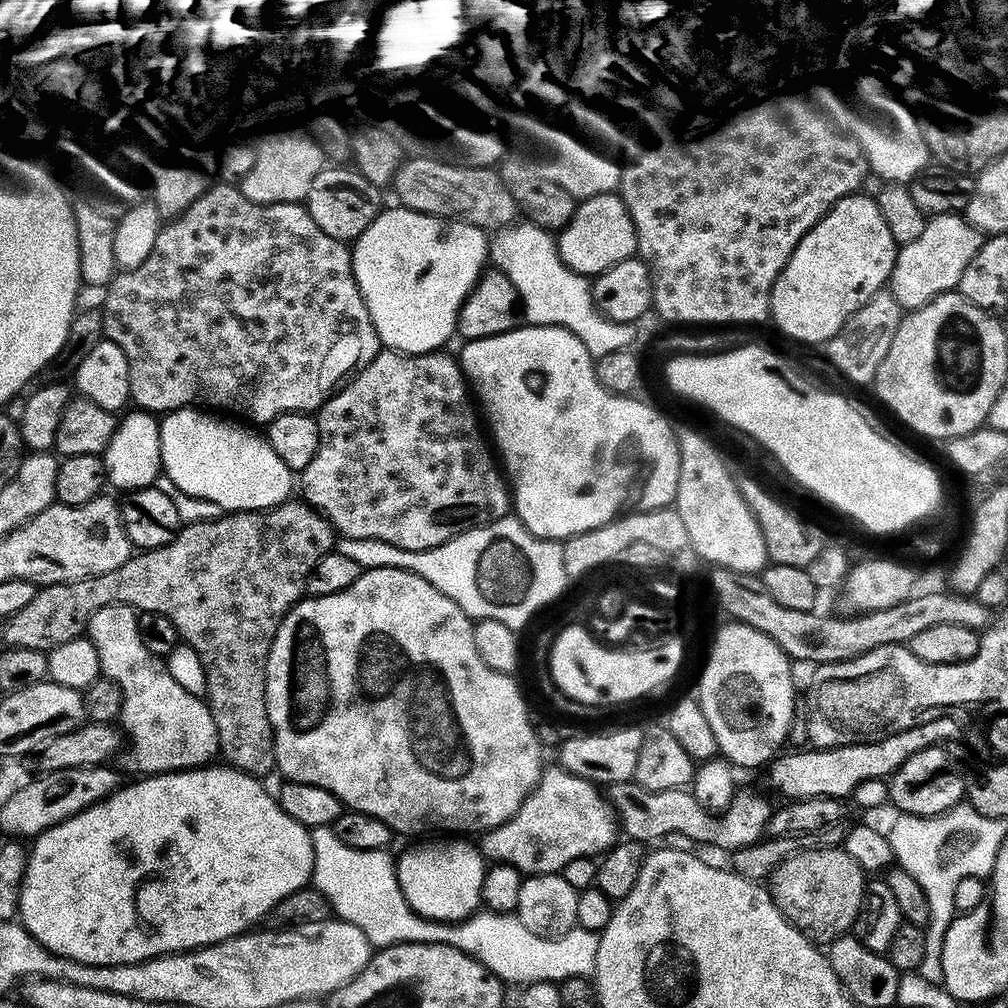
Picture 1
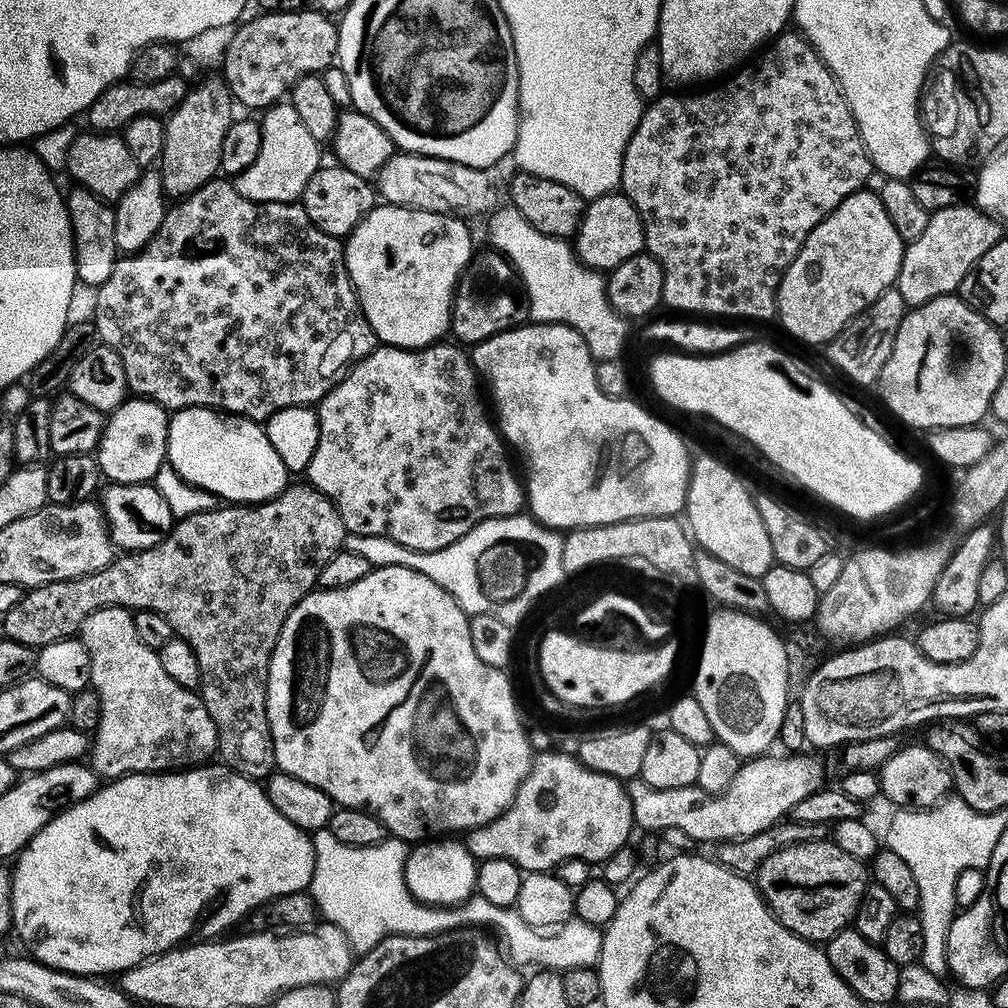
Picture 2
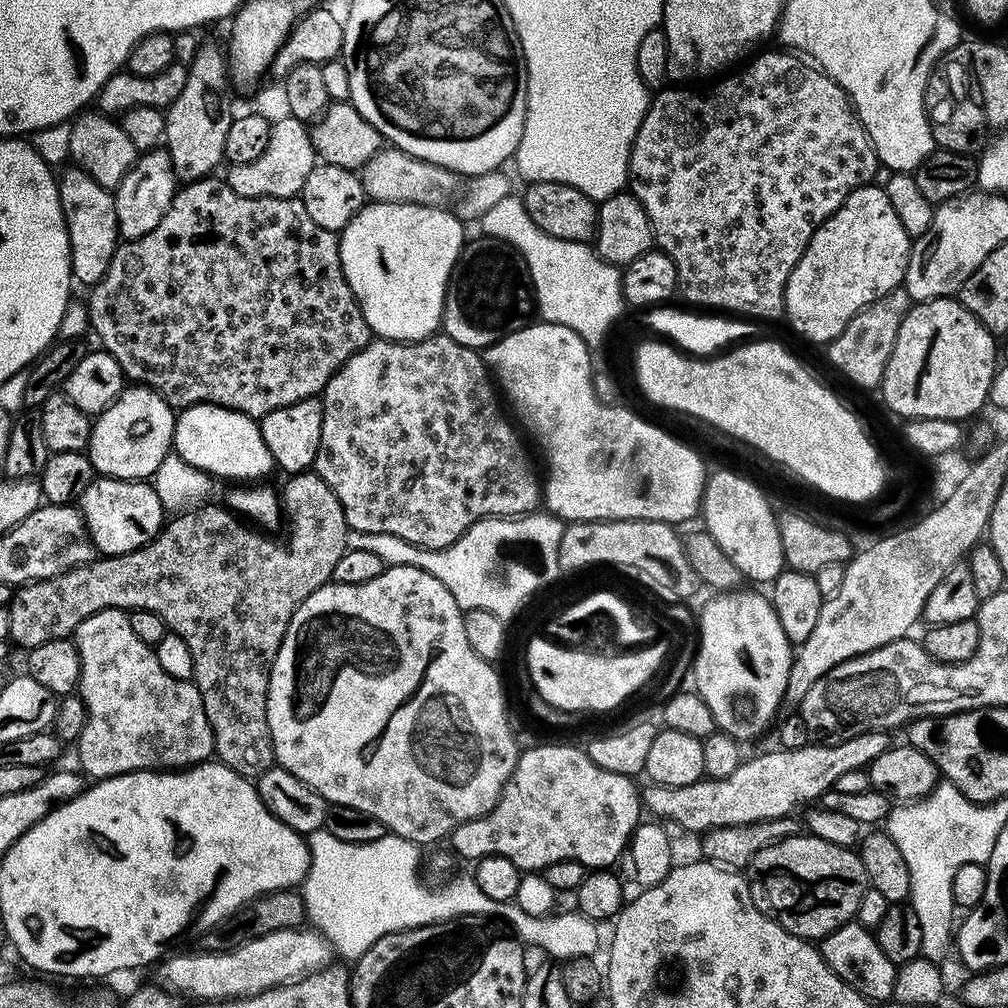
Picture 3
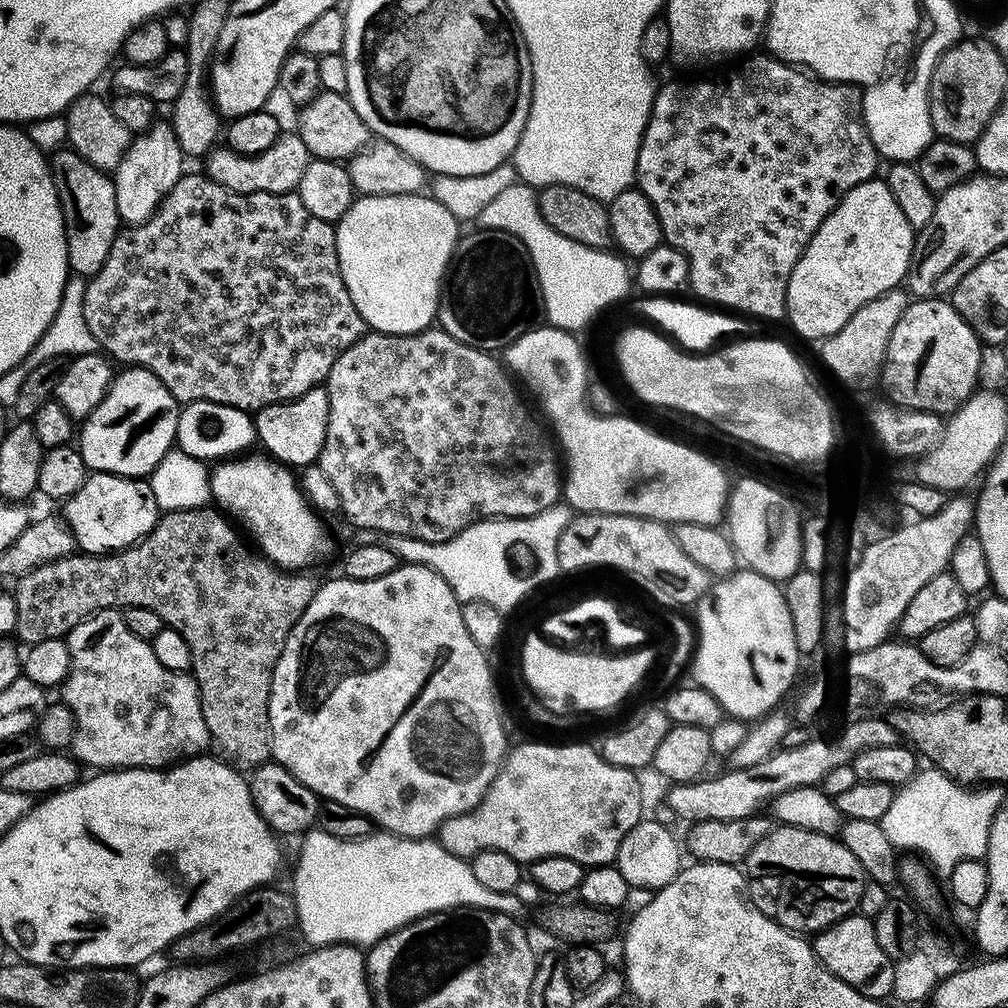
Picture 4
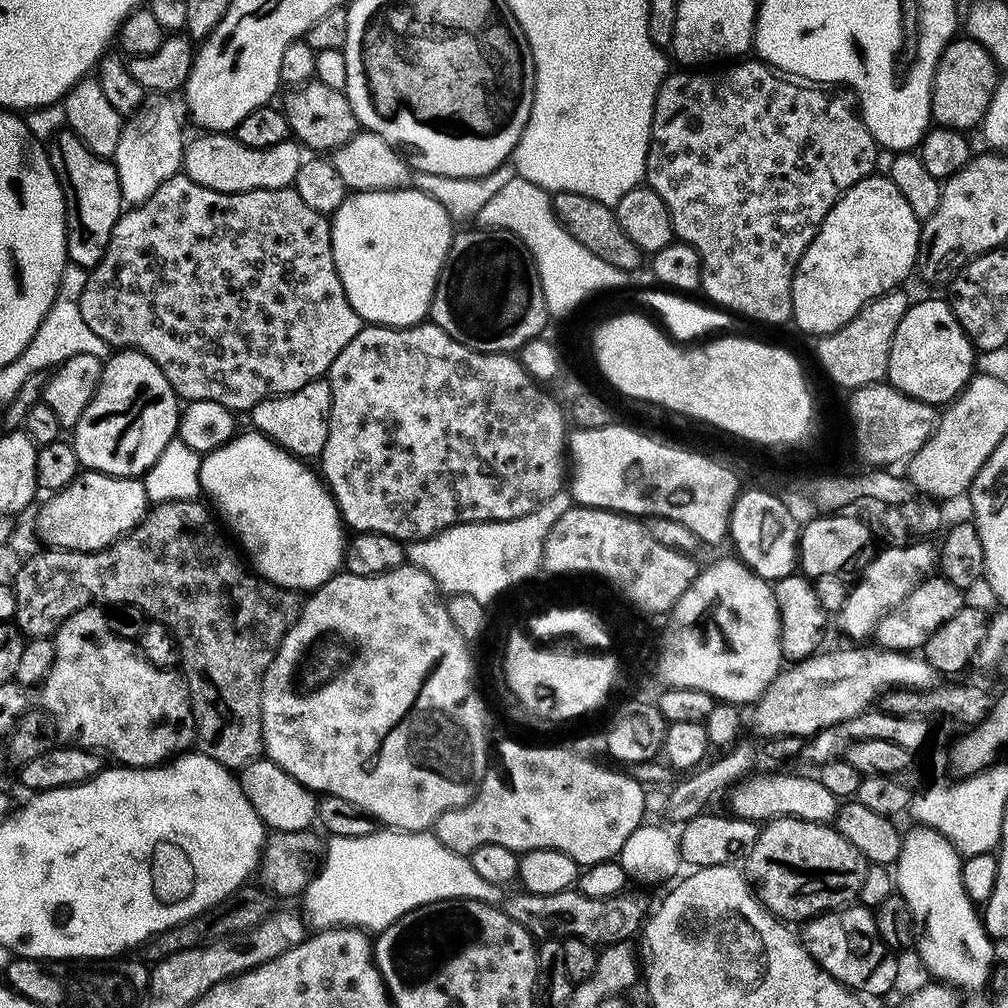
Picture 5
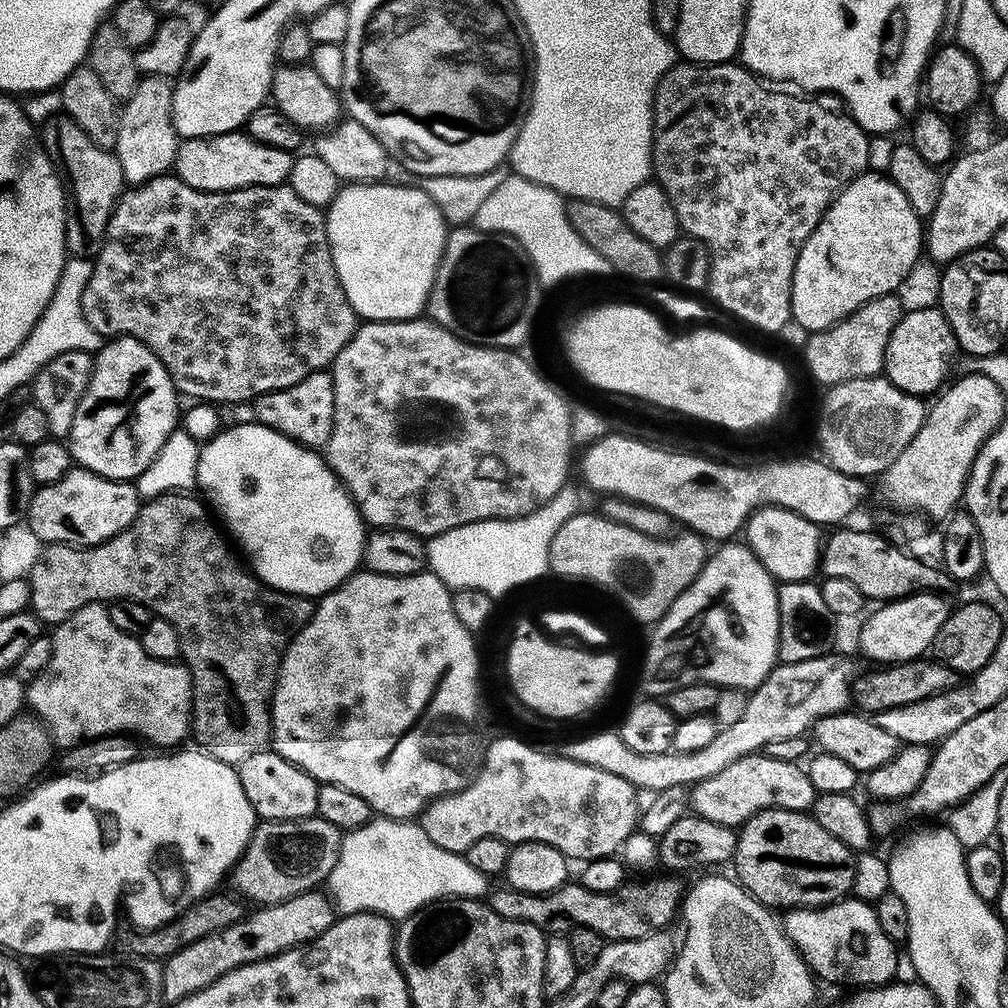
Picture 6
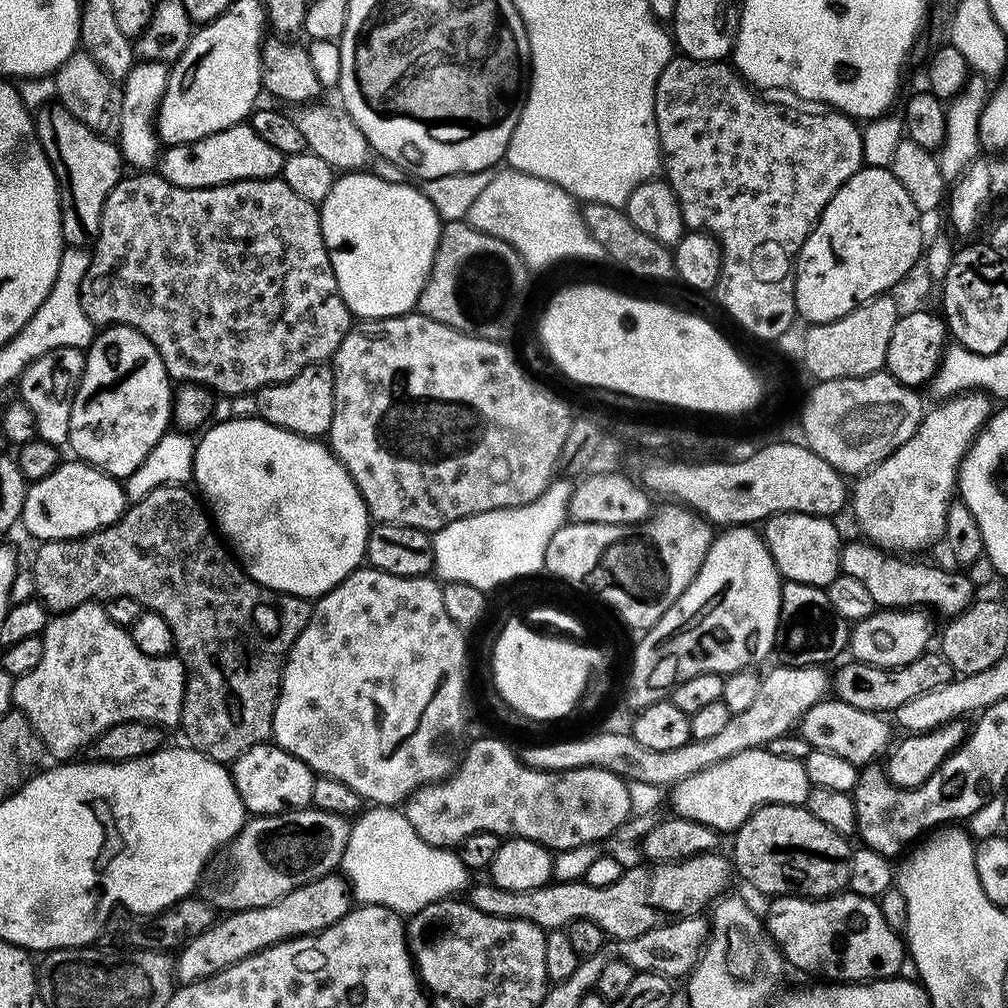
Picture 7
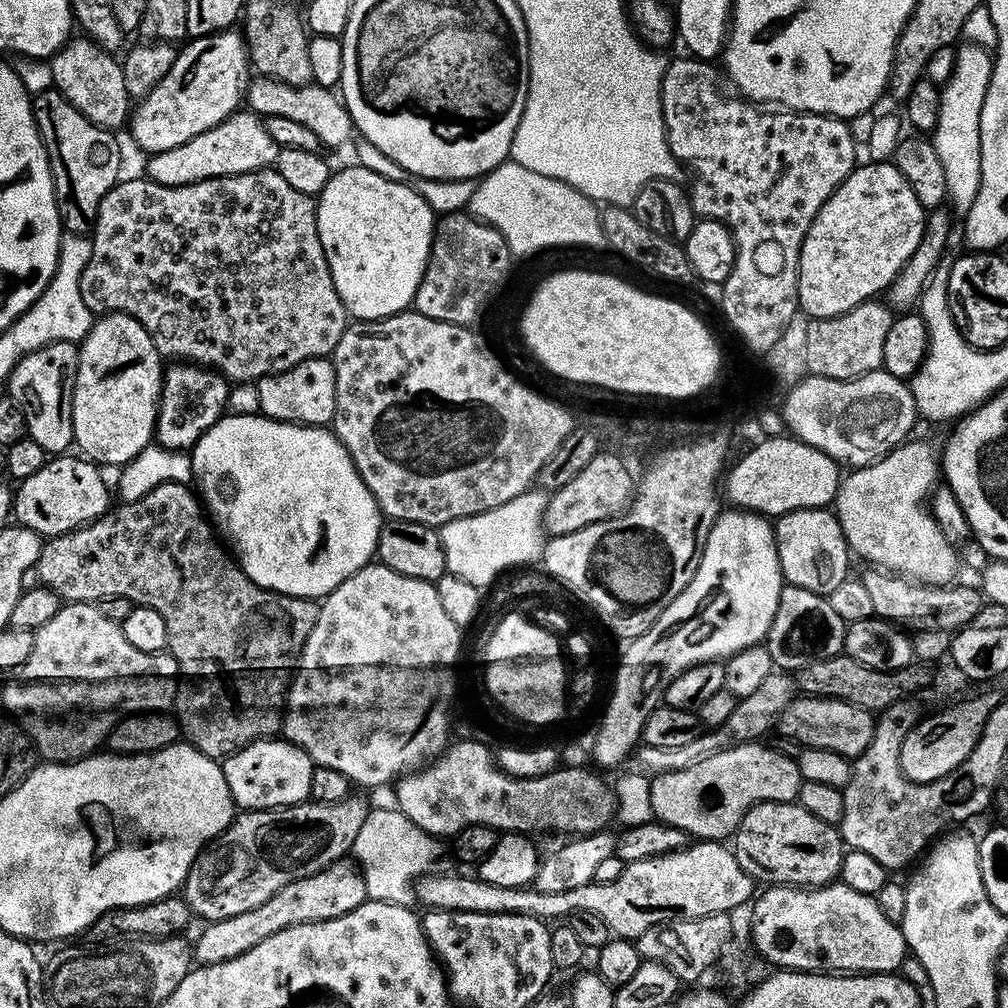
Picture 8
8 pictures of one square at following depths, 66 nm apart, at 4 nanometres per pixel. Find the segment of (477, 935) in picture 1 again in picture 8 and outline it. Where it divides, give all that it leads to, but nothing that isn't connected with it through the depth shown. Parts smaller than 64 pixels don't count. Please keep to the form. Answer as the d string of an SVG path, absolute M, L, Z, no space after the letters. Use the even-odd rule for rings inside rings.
M389 808L369 811L366 822L362 822L362 830L358 830L358 838L352 843L351 851L354 853L355 863L364 873L367 899L408 904L414 896L412 883L437 867L436 859L440 852L436 849L437 841L433 837Z

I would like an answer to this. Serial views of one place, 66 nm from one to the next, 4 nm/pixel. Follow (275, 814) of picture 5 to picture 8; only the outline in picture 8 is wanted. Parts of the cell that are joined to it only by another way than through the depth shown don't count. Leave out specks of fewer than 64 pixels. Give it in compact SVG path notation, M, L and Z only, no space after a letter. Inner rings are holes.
M265 738L246 744L237 752L223 757L222 767L226 786L230 786L232 803L240 810L259 810L261 808L288 808L292 804L303 804L310 797L310 774L313 762L297 744L283 738Z

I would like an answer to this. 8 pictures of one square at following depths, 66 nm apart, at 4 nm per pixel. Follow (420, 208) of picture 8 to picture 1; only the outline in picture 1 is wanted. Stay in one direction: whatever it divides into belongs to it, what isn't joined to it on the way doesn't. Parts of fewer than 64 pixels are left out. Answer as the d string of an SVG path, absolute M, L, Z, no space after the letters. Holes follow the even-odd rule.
M395 207L380 211L351 245L354 274L385 349L409 354L434 352L443 349L444 343L454 336L460 307L481 272L485 271L490 240L485 229L467 224L465 220L427 216L412 208Z

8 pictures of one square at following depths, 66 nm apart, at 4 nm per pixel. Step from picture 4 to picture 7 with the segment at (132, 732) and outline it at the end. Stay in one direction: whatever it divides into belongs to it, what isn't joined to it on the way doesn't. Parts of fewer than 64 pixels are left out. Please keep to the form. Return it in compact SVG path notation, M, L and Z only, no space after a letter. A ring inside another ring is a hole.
M89 602L74 606L68 612L53 615L40 636L42 658L38 666L26 674L15 677L12 703L34 726L38 738L44 743L49 757L57 756L64 762L75 752L83 753L89 744L110 726L137 720L157 725L165 730L179 725L184 705L184 687L188 681L184 664L175 654L151 656L142 654L134 646L131 631L127 627L110 622L103 603Z

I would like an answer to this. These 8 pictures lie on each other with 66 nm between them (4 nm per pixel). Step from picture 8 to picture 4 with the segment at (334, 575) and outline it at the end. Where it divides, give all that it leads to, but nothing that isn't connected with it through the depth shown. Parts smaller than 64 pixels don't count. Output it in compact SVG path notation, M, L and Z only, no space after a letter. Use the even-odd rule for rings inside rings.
M267 454L228 458L211 469L212 500L219 511L244 523L243 531L256 539L255 547L273 564L289 570L304 570L328 552L324 524L304 498L293 469Z

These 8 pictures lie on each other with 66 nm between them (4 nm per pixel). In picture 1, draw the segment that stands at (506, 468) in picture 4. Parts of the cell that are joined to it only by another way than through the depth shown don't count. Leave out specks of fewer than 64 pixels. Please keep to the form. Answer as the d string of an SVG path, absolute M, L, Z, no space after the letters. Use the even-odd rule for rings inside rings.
M382 350L372 361L363 365L343 387L333 392L328 397L328 401L318 409L316 416L316 425L320 431L318 451L314 453L314 458L310 458L310 466L306 466L298 474L298 492L301 492L299 495L303 503L321 512L343 539L366 538L386 542L402 550L417 552L430 550L434 546L442 546L458 534L468 532L472 528L481 528L484 524L492 524L495 520L505 519L509 515L510 488L506 483L505 473L482 431L482 420L474 407L470 385L464 379L464 371L460 368L459 359L455 355L447 356L446 353L447 351L444 350L415 354Z

